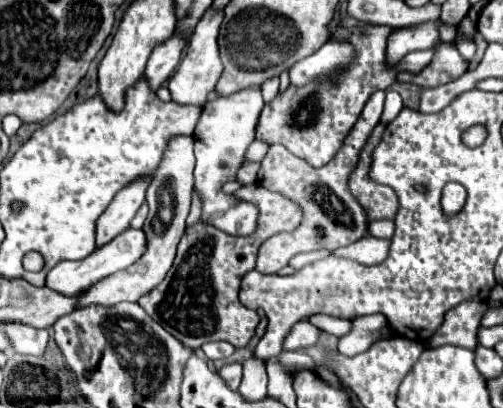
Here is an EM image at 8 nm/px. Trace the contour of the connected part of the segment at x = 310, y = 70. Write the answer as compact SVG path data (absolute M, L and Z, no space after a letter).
M331 40L323 44L323 48L309 58L299 60L291 68L291 84L301 86L303 82L309 82L311 78L327 76L335 72L337 68L346 66L355 57L355 50L351 44L340 40Z

